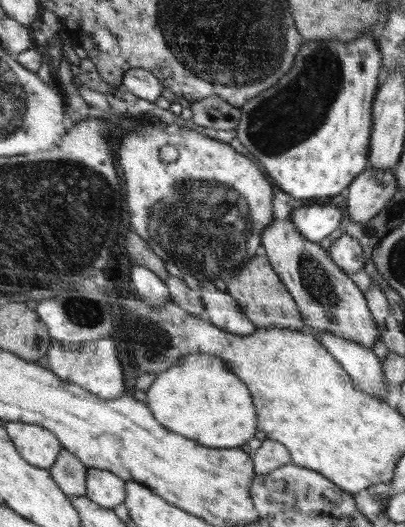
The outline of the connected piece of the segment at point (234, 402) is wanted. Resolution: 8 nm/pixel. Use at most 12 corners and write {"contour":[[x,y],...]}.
{"contour":[[212,354],[155,378],[157,422],[206,447],[257,432],[248,386]]}

